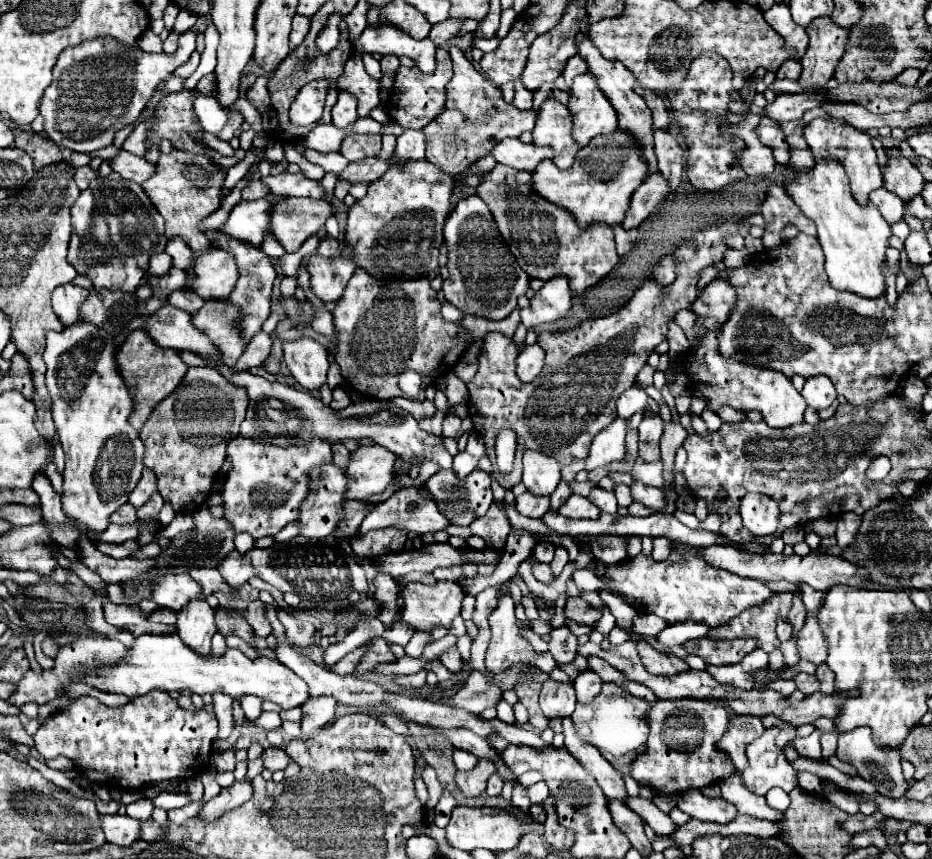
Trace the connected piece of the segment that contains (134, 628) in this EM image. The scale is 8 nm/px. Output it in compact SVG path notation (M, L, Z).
M107 603L103 607L105 611L105 621L119 627L119 629L125 629L125 631L131 631L135 635L143 635L143 633L153 633L153 635L165 635L171 631L171 627L167 625L161 625L161 623L151 623L147 621L145 615L139 613L139 609L135 607L129 607L129 605L115 605L115 603Z

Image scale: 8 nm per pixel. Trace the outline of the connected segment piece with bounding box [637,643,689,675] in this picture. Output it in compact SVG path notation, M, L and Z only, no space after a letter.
M639 645L637 647L639 655L641 655L641 661L645 665L645 669L653 675L673 675L673 673L681 673L681 671L689 670L689 665L679 659L681 663L671 663L671 657L675 655L667 655L667 653L659 653L655 649L651 649L649 645Z

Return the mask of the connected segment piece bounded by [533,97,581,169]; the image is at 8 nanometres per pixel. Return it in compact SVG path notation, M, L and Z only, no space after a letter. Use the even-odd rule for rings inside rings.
M547 97L541 105L537 127L533 129L533 143L553 147L553 161L561 169L567 169L575 161L575 153L581 149L577 147L577 143L573 143L571 123L573 119L569 115L569 109L555 97Z

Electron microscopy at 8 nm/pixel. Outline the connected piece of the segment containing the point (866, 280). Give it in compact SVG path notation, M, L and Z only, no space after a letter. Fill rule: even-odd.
M821 159L811 171L793 171L785 165L783 177L787 195L793 197L797 207L817 225L817 237L825 253L825 271L831 285L869 299L883 295L885 277L881 275L881 263L891 229L873 203L859 205L853 199L843 163L837 163L837 159Z

